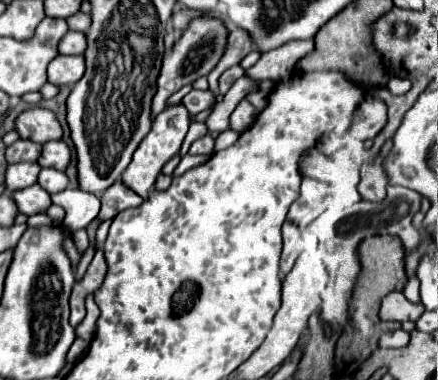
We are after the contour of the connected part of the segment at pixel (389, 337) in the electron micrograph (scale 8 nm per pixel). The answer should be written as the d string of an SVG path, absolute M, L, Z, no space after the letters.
M397 329L397 331L393 331L393 333L385 333L385 335L379 339L379 345L381 345L381 347L395 347L395 349L399 349L399 347L407 347L407 345L409 345L409 339L411 339L411 335L409 335L407 331Z

